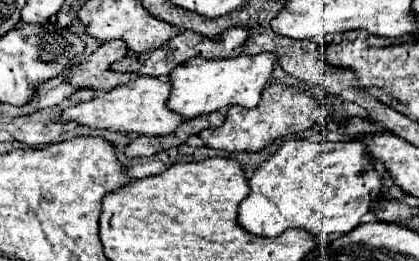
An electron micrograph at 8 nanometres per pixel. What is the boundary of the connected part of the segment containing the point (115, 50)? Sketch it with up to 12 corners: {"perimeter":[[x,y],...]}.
{"perimeter":[[122,41],[102,43],[64,81],[110,91],[136,75],[110,71],[126,57]]}

